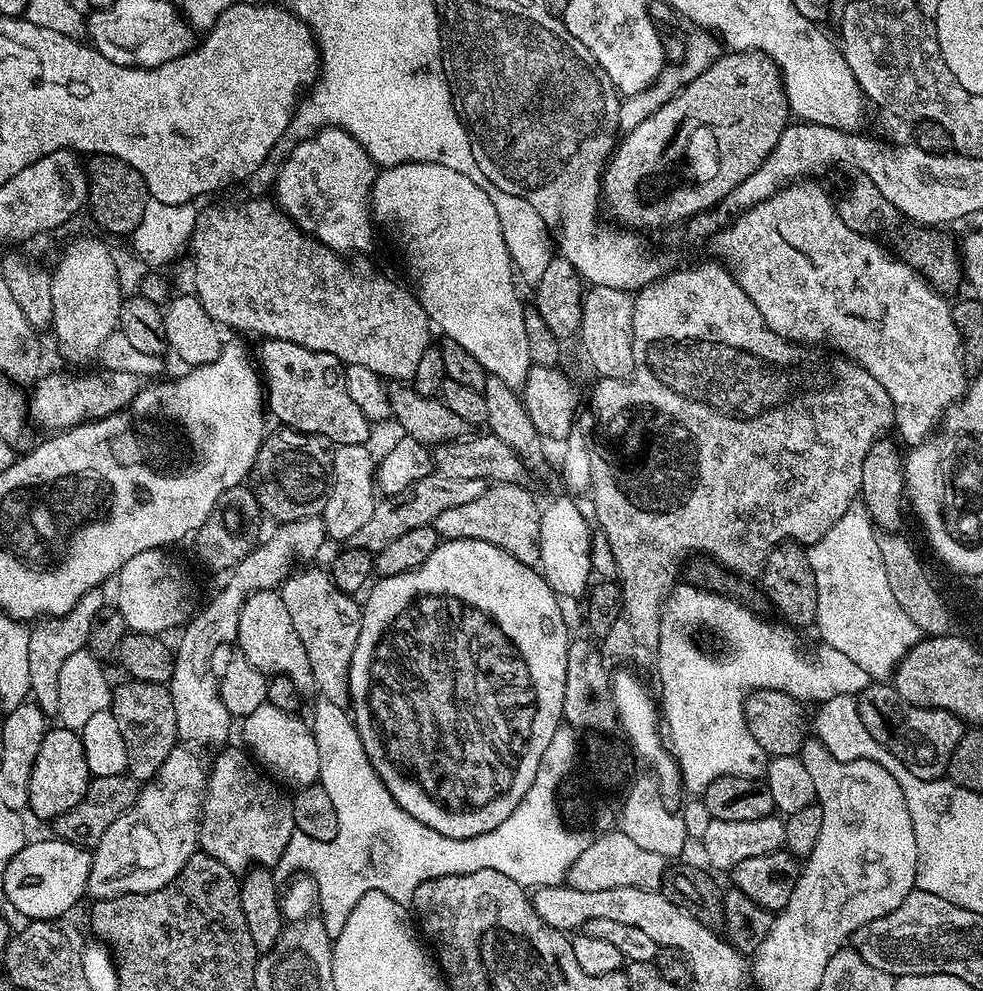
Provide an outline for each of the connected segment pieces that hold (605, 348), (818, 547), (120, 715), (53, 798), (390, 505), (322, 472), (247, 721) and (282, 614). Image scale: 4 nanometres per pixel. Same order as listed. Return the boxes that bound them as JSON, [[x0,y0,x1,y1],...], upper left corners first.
[[578,286,634,380],[807,502,922,682],[110,678,177,782],[27,726,90,822],[351,474,485,554],[250,426,334,521],[242,702,320,790],[235,591,315,694]]

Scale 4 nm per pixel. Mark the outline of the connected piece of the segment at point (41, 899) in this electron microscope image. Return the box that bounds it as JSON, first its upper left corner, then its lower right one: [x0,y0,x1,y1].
[2,838,92,920]

